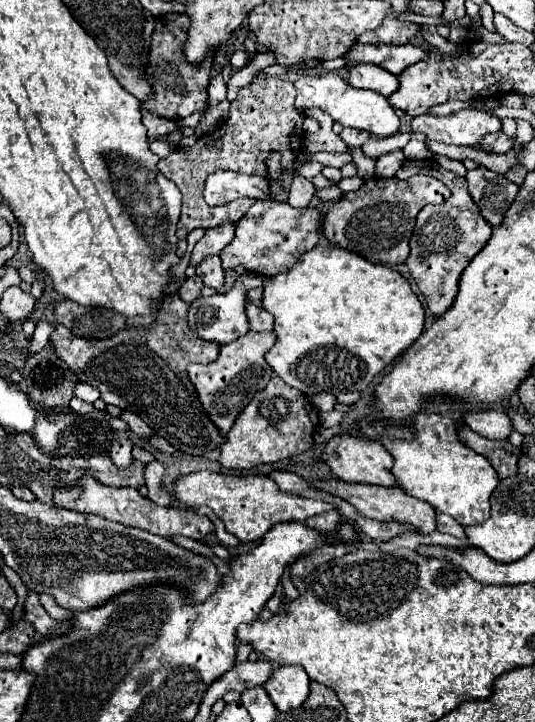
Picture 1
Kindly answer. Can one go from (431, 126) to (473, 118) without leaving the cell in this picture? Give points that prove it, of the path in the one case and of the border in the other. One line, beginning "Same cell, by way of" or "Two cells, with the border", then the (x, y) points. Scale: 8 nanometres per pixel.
Same cell, by way of (452, 124)

